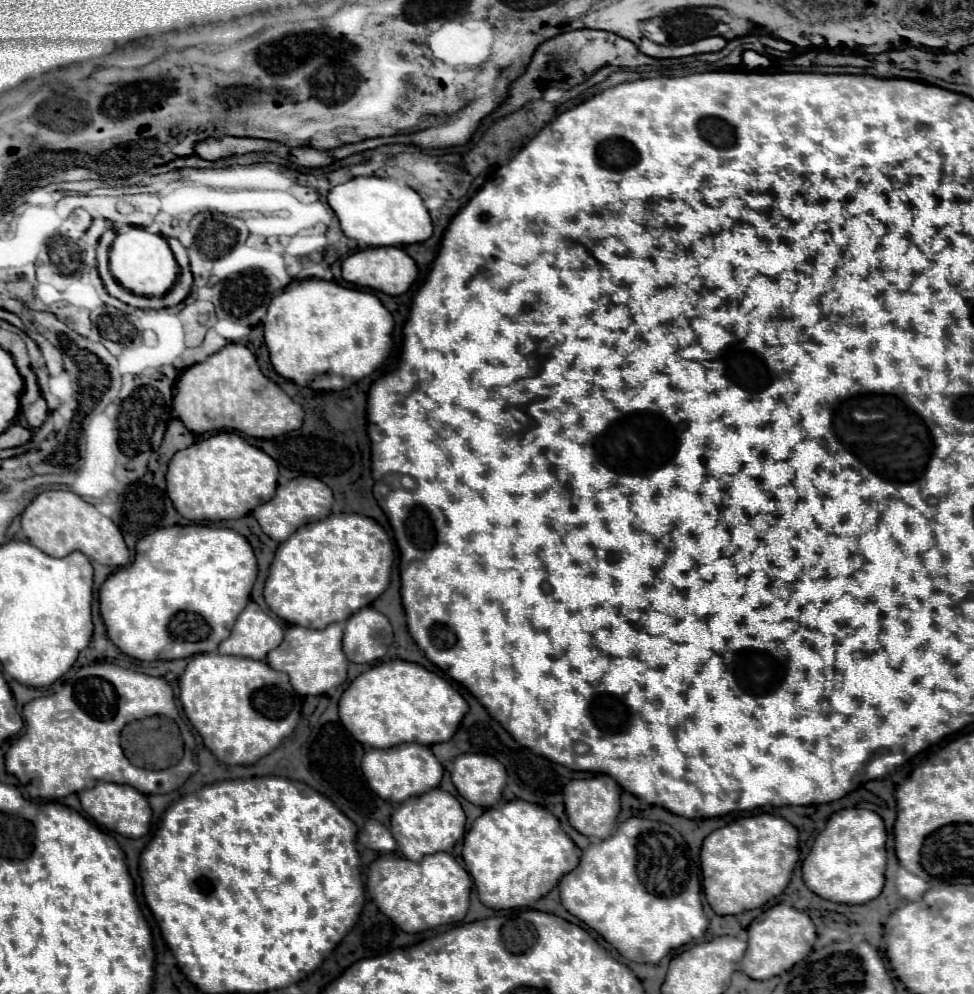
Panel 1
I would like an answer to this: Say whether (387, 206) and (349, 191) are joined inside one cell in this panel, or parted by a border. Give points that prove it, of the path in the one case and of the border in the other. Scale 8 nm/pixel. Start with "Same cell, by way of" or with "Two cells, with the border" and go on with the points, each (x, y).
Same cell, by way of (368, 199)

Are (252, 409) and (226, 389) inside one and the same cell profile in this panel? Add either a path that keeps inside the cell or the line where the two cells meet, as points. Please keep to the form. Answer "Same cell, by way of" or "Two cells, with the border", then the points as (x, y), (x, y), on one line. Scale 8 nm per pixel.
Same cell, by way of (239, 398)

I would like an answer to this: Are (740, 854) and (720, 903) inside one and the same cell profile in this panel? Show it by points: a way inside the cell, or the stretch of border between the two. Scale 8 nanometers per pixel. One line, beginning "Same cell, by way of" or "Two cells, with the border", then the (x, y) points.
Same cell, by way of (746, 860), (735, 878), (729, 896)

